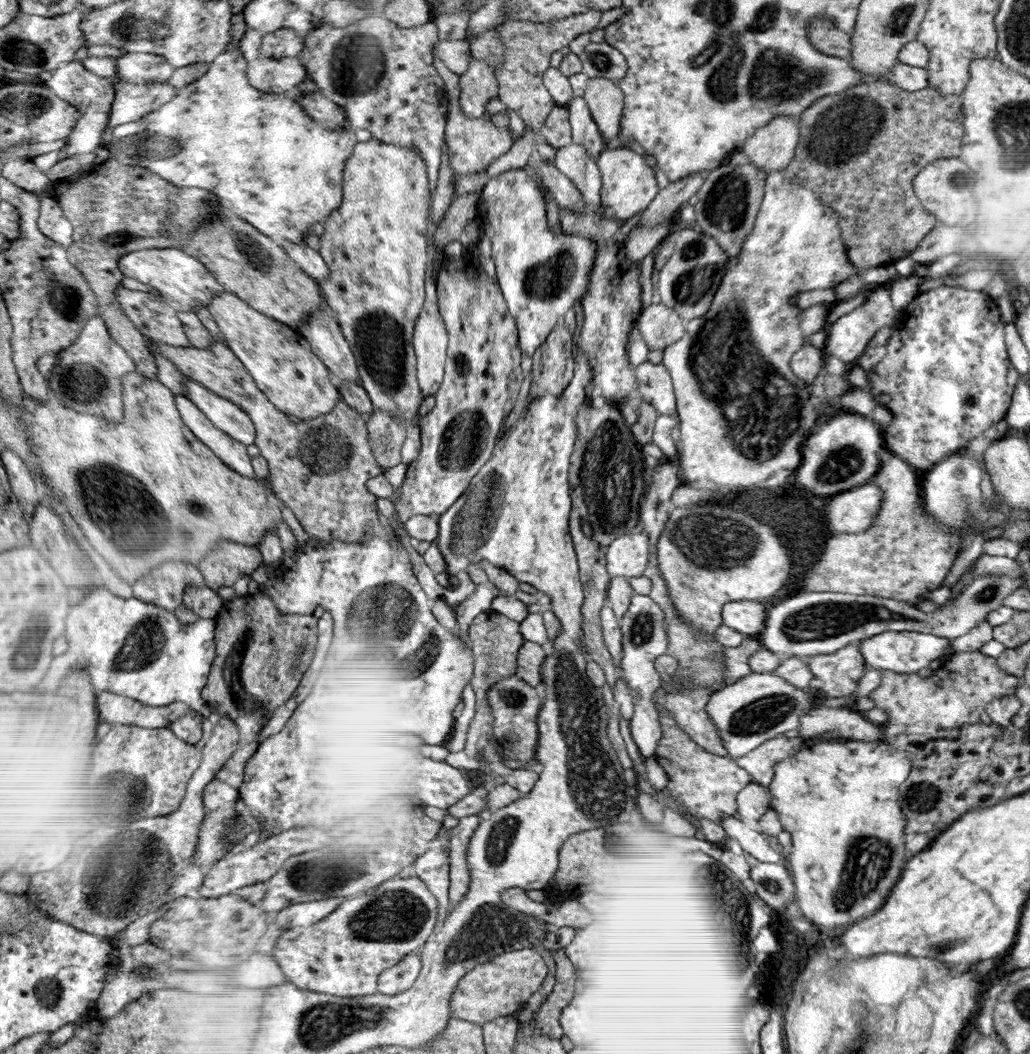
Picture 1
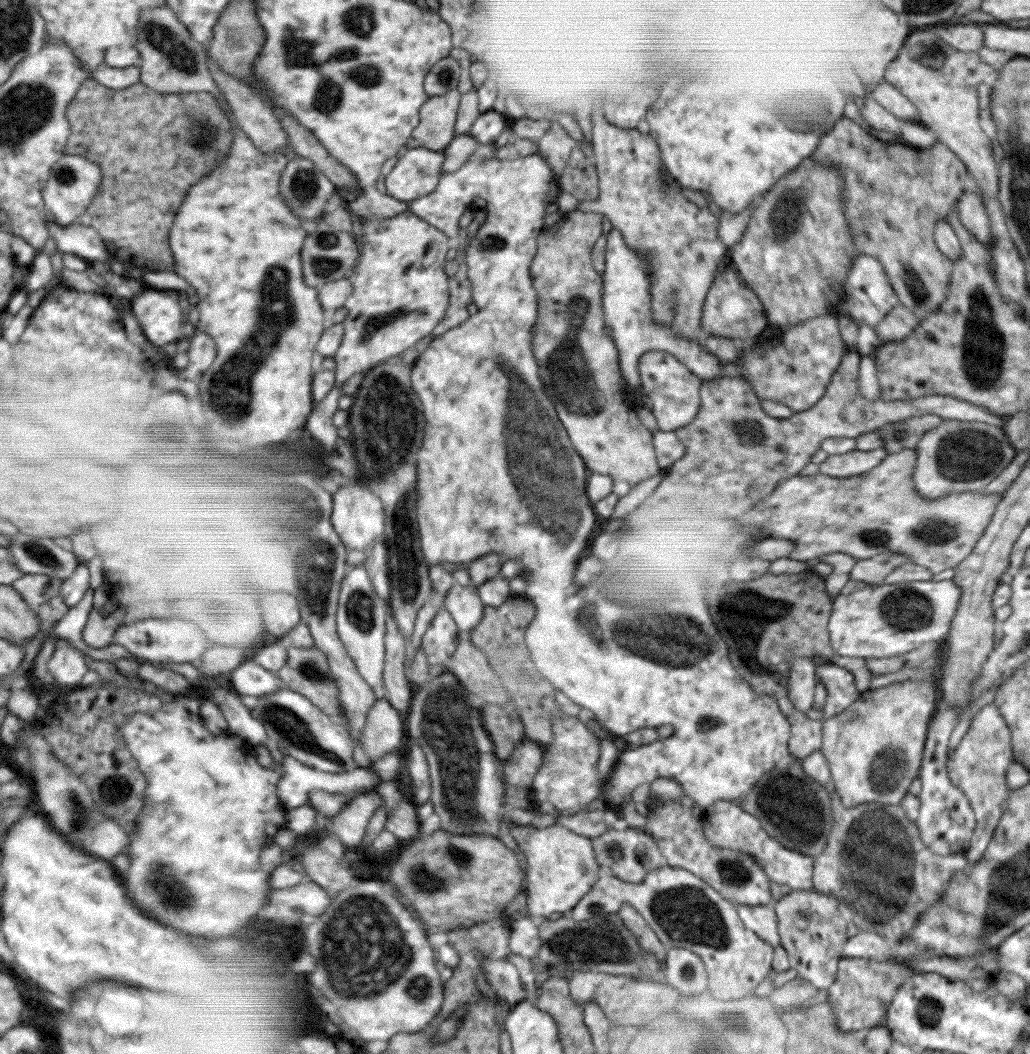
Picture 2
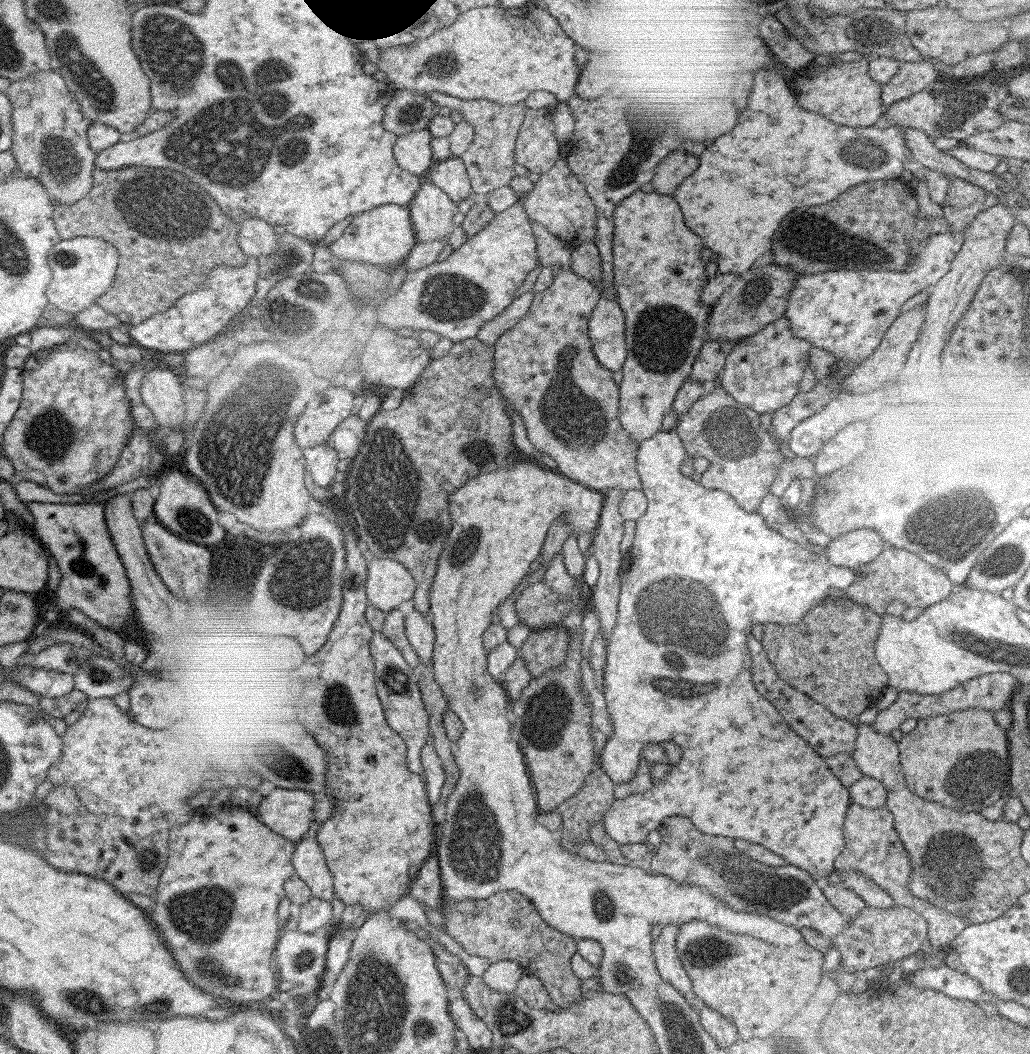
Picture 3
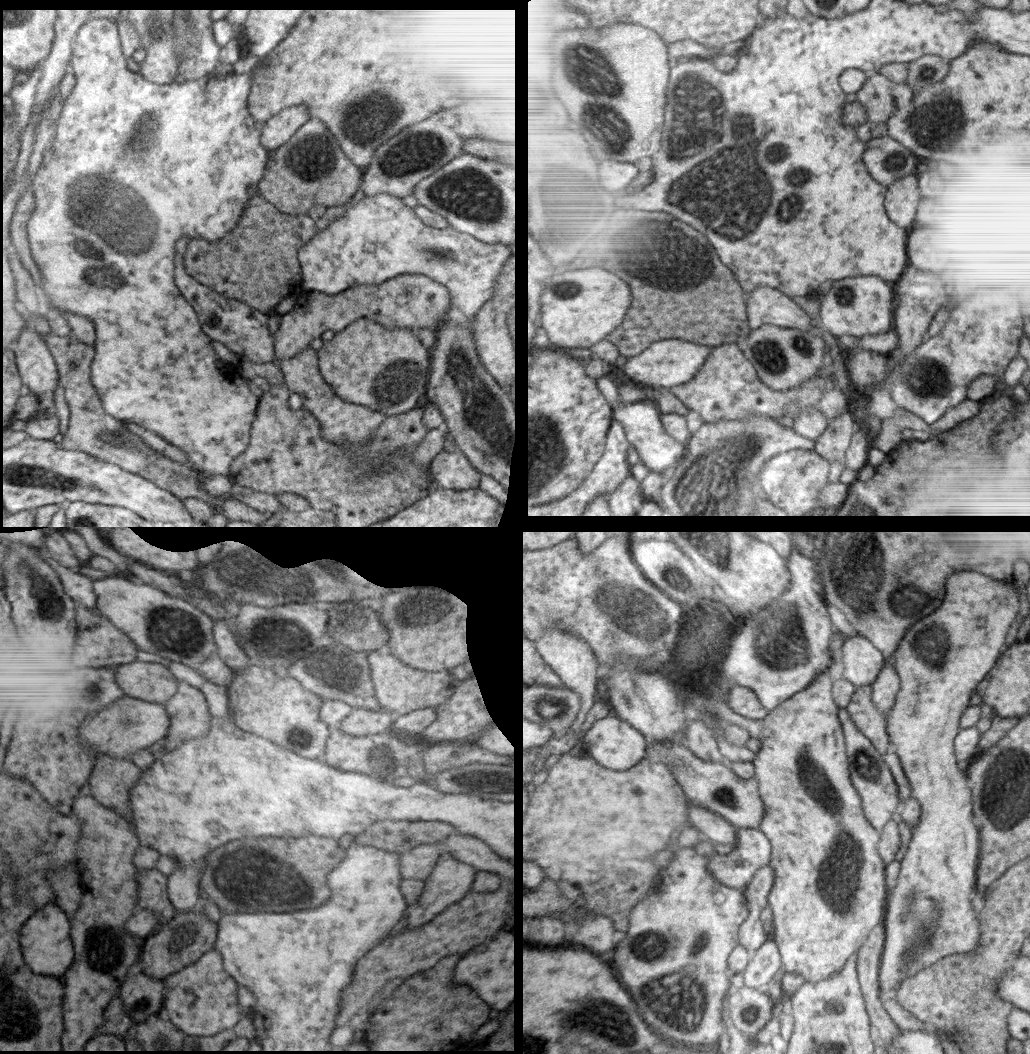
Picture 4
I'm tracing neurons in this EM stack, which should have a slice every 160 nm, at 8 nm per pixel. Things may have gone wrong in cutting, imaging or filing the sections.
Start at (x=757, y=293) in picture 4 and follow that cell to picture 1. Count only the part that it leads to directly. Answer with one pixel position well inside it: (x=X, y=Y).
(x=771, y=147)

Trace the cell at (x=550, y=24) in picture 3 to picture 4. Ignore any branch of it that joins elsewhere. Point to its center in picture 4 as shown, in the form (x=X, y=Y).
(x=994, y=109)

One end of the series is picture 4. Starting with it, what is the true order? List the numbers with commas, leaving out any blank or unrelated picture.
4, 3, 1, 2

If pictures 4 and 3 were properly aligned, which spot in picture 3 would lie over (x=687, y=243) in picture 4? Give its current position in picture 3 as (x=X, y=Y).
(x=188, y=199)

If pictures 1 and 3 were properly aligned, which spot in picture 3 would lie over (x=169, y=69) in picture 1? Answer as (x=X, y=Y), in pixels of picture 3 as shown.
(x=816, y=77)

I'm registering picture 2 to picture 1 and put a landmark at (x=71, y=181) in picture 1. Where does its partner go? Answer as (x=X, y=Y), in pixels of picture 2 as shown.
(x=904, y=159)

